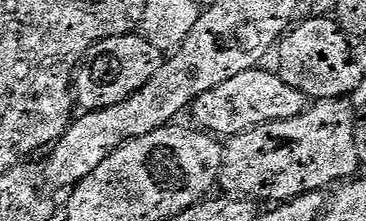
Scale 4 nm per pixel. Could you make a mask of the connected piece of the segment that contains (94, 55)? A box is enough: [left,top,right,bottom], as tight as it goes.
[71,33,155,109]

